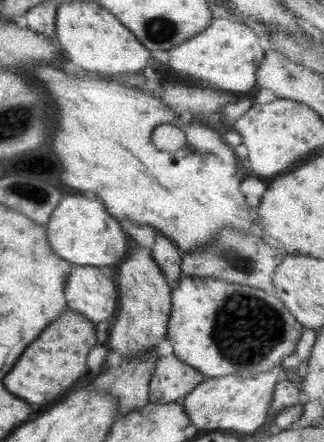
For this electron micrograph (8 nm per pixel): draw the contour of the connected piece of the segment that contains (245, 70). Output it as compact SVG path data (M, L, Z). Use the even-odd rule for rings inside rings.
M213 17L213 21L208 25L208 28L204 30L206 38L200 38L200 36L194 36L186 42L182 42L180 46L169 50L170 60L165 68L174 71L176 76L180 78L198 78L198 80L208 80L210 84L218 86L217 89L232 90L228 94L234 94L234 92L248 92L250 88L256 86L256 71L258 65L264 60L265 51L258 44L259 34L254 28L250 27L240 20L226 19L225 17Z

